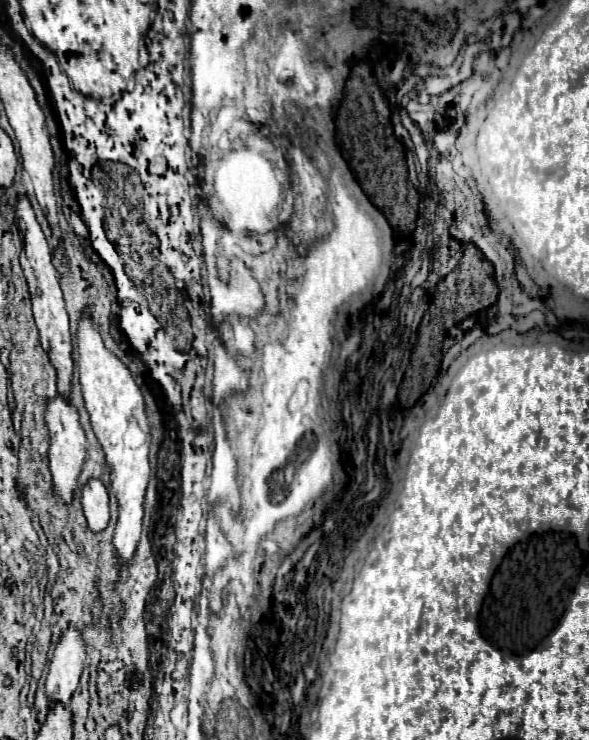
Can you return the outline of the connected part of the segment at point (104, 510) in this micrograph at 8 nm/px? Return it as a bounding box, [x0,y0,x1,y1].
[81,479,109,533]

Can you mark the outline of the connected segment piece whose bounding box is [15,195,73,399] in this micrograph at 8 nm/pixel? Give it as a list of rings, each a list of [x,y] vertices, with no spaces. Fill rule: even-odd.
[[[19,195],[15,217],[17,217],[17,227],[19,227],[19,233],[23,239],[21,269],[25,273],[27,285],[29,285],[29,293],[31,293],[31,301],[33,301],[33,317],[35,317],[37,329],[39,329],[41,347],[45,349],[45,353],[51,359],[51,365],[57,371],[57,393],[61,397],[69,399],[71,375],[73,375],[73,359],[71,359],[73,345],[71,345],[71,335],[69,335],[69,319],[67,319],[67,311],[65,311],[65,303],[63,303],[63,295],[61,295],[61,287],[59,287],[59,275],[51,263],[51,249],[47,245],[47,239],[41,231],[41,225],[35,217],[35,211],[33,211],[27,195]]]

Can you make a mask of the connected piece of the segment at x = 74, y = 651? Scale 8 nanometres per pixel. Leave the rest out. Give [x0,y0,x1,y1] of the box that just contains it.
[45,629,85,707]

